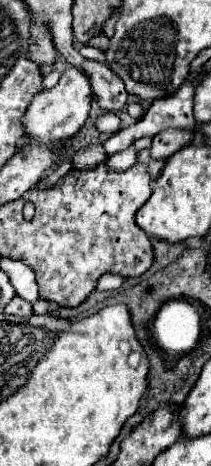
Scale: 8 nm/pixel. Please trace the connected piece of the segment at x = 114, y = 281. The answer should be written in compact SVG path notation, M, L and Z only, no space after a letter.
M104 274L104 276L98 280L98 288L96 288L96 290L116 290L116 288L120 288L122 282L124 282L124 276Z

